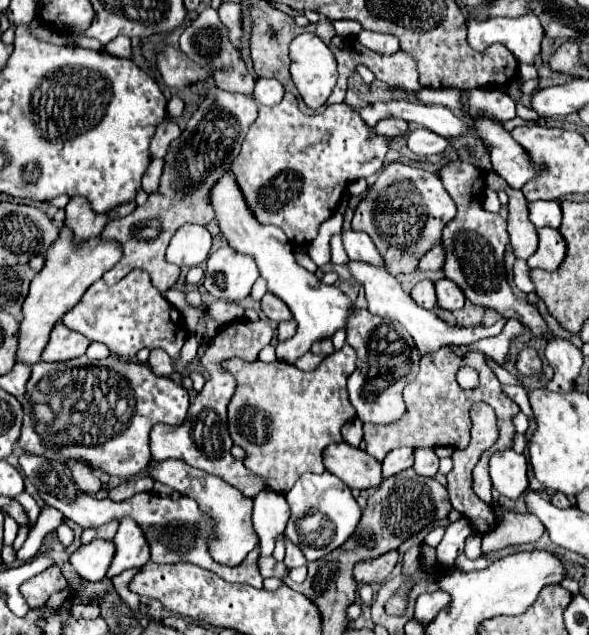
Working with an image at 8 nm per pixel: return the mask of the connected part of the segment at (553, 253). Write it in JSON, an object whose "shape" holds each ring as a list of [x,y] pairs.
{"shape":[[[539,228],[539,248],[527,260],[529,268],[541,268],[547,272],[557,270],[567,256],[567,242],[559,230]]]}

